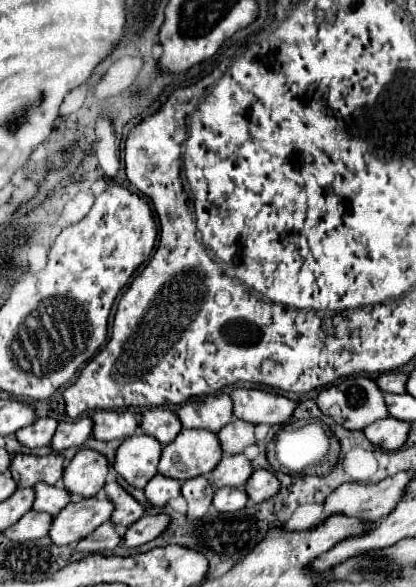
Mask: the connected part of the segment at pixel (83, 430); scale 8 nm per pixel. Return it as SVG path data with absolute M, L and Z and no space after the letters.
M78 417L74 421L62 421L54 433L52 447L56 453L68 447L82 447L82 443L92 435L94 421L90 417Z

